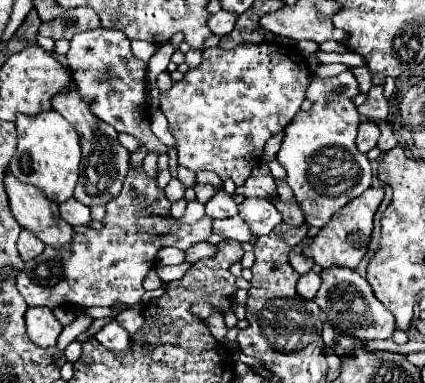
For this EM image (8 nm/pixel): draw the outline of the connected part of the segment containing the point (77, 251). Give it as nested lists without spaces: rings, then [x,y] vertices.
[[[143,166],[129,168],[129,174],[123,182],[121,192],[105,204],[105,218],[101,230],[85,230],[83,234],[75,234],[71,244],[63,248],[47,246],[37,258],[25,262],[23,270],[17,274],[17,290],[25,298],[27,306],[47,306],[47,308],[91,308],[91,306],[115,306],[115,304],[137,304],[143,296],[143,280],[147,272],[155,266],[155,258],[161,248],[175,246],[179,250],[187,250],[197,242],[205,242],[211,236],[213,218],[203,216],[195,224],[179,224],[177,218],[171,216],[171,202],[167,200],[165,192],[157,186],[157,178],[151,178]]]

